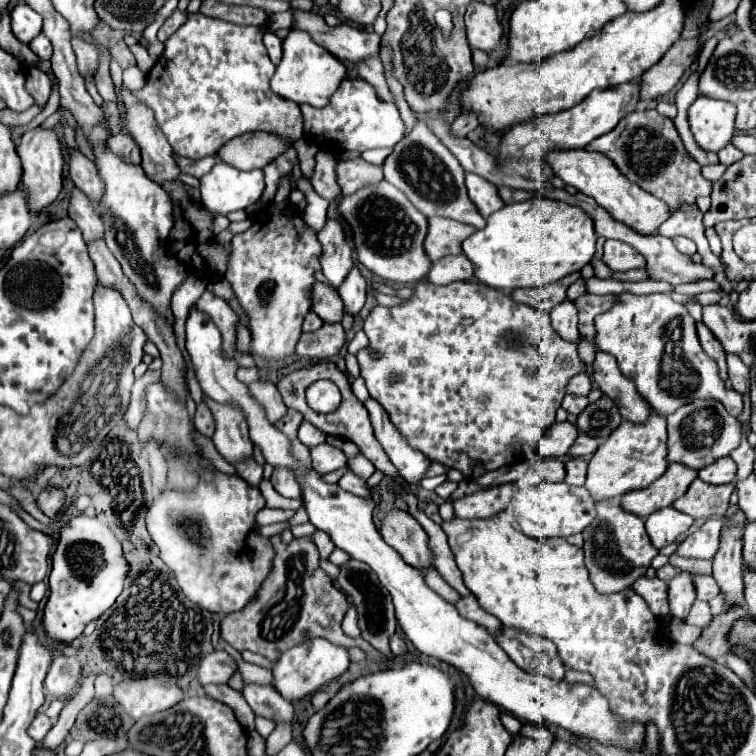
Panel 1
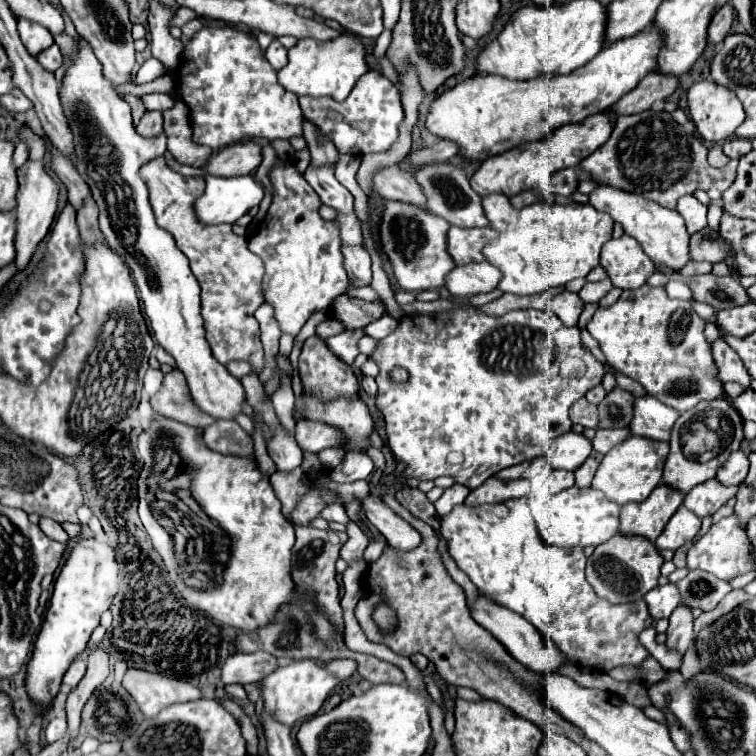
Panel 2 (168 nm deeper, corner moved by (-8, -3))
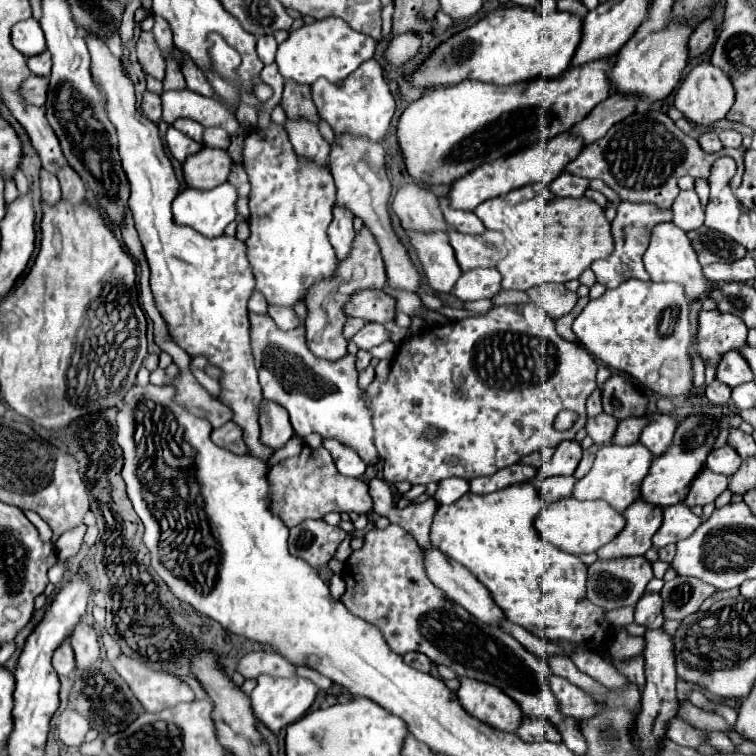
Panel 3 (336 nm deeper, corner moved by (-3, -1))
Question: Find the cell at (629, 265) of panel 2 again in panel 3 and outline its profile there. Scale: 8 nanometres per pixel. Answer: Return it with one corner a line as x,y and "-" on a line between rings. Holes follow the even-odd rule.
621,202
617,206
617,216
611,222
611,232
613,232
613,242
615,248
607,258
595,260
591,264
591,270
597,276
597,282
603,284
605,288
617,288
619,284
623,284
629,278
637,278
637,280
649,280
649,274
643,266
643,252
647,250
649,244
649,228
653,228
653,224
657,222
665,222
671,220
671,210
661,212
659,208
653,208
651,204
629,204
629,202

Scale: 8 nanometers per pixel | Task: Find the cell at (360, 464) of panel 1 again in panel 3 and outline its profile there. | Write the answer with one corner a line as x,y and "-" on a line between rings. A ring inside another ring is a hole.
303,446
299,456
287,458
269,468
267,480
271,490
271,508
289,528
301,524
307,518
323,518
327,512
369,514
373,510
367,484
359,478
339,476
331,454
325,448
313,450
309,446

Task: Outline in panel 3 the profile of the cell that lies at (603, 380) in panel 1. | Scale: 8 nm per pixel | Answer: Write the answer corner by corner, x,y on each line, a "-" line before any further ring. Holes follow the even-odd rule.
647,412
645,416
649,418
647,418
647,426
641,432
639,442
643,442
653,452
653,456
659,456
671,444
677,420
671,414
663,414
663,412

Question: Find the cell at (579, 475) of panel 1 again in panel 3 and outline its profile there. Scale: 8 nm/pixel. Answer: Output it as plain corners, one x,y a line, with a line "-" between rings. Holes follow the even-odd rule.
583,450
583,458
581,458
581,462
579,462
579,466
577,466
577,470
575,470
575,478
579,480
581,476
585,476
589,470
591,470
591,466
593,466
593,460
595,460
595,454
591,452
591,450

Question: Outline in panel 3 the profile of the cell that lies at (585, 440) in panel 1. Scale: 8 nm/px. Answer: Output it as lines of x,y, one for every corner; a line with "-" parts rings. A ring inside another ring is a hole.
645,418
621,420
615,428
611,444
635,444
639,440
639,434
641,434
643,426
645,426

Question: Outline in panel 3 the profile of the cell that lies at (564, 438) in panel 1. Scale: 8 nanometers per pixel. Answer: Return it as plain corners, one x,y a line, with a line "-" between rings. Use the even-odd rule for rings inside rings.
563,440
555,448
553,458
545,462
545,466
539,470
539,478
569,476
575,472
579,460
581,460
581,444
577,440

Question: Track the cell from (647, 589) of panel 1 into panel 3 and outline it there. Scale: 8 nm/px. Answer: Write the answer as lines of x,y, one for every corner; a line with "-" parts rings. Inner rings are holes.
645,592
635,606
635,624
645,628
661,628
663,622
663,598
657,592

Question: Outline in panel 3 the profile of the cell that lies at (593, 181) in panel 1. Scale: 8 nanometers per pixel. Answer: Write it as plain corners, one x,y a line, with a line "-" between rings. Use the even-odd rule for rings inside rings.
661,222
653,226
651,242
649,248
645,250
643,262
653,282
679,282
689,298
699,298
707,292
707,280
701,274
701,264
697,262
697,254
691,248
687,234
681,228
677,228
673,222

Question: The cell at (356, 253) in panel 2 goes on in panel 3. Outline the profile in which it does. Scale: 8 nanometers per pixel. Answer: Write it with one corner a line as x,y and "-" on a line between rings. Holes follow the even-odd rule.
337,208
333,210
333,222
327,230
331,246
337,252
339,260
347,260
351,250
353,250
353,242
355,242
355,230
353,230
353,214
345,208

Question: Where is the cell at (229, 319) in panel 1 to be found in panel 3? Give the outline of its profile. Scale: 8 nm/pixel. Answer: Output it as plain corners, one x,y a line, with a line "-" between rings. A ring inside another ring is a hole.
87,36
91,60
93,60
93,80
99,92
107,100
109,118
119,132
119,152
123,160
123,170
131,184
131,212
135,218
135,230
139,232
141,244
145,248
147,262
151,266
151,290
155,296
155,306
165,316
169,328
173,328
173,338
189,354
203,354
213,366
223,370
221,400
233,408
233,422
245,428
245,442
249,444
249,454
257,454
267,460
273,452
259,442
259,402
261,386
257,382
257,368
251,350
251,322
247,302
255,292
253,268
247,260
247,246
235,236
205,238
193,228
181,226
173,220
171,202
179,194
179,180
165,156
159,128
145,120
135,108
133,82
121,68
121,62
109,56
109,50
101,40

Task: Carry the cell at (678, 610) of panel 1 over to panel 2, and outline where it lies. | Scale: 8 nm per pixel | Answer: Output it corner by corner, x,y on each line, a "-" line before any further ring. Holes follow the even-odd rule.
678,606
672,616
670,616
670,626
666,630
666,646
670,650
676,650
678,654
686,654
688,646
694,640
694,632
692,632
692,610
688,610
686,606

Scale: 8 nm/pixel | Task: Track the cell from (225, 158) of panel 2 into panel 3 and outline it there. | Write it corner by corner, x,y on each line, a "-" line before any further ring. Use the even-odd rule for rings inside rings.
203,148
183,162
183,176
193,188
215,188
227,180
231,166
233,160
227,150

